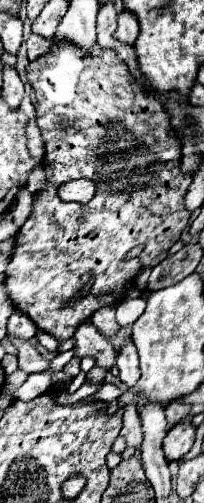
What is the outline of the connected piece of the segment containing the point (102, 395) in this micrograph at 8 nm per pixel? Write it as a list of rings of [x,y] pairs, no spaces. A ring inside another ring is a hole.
[[[104,383],[102,387],[94,395],[88,397],[89,401],[105,401],[109,404],[107,413],[112,415],[118,408],[118,398],[121,395],[121,390],[118,386],[112,383]]]

